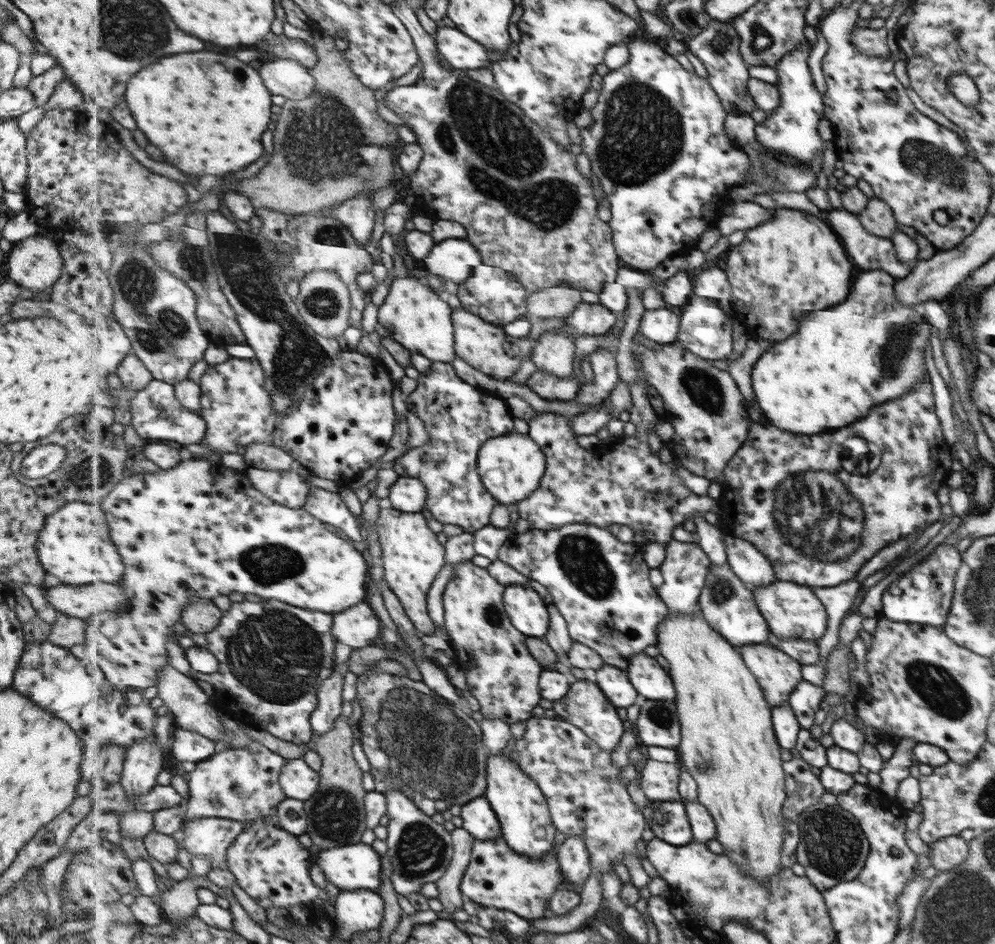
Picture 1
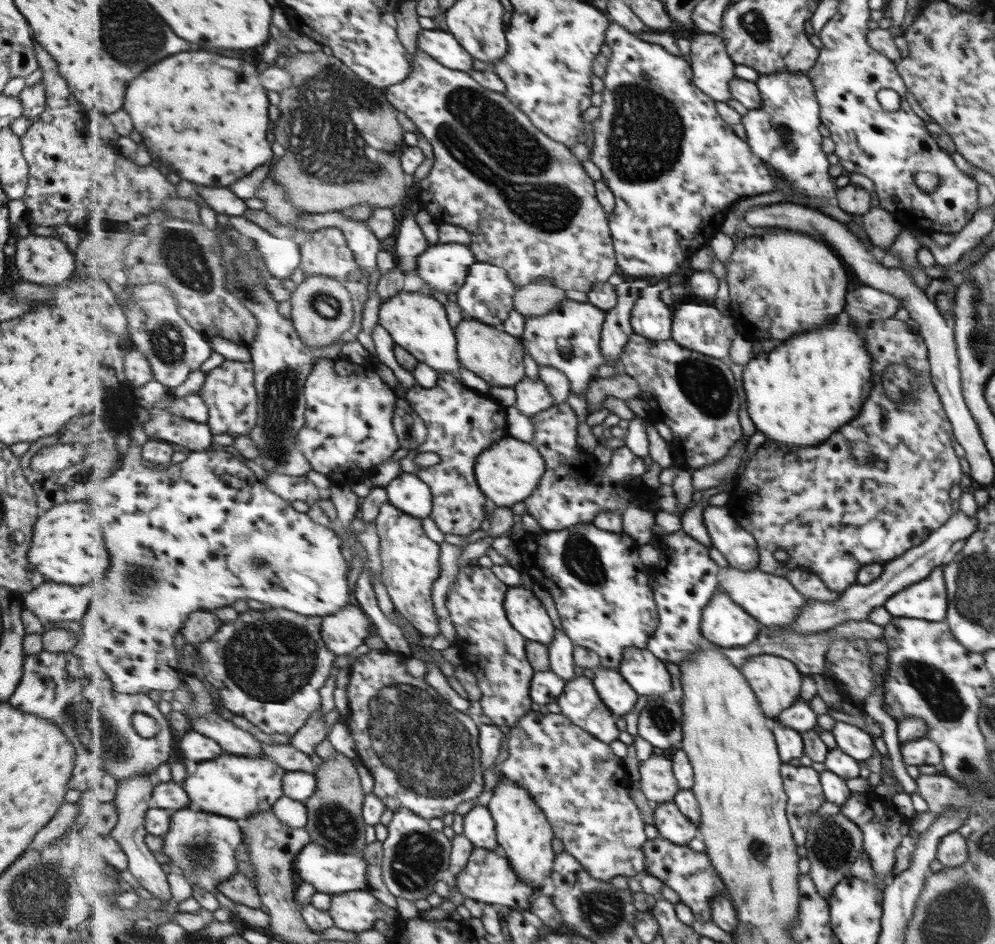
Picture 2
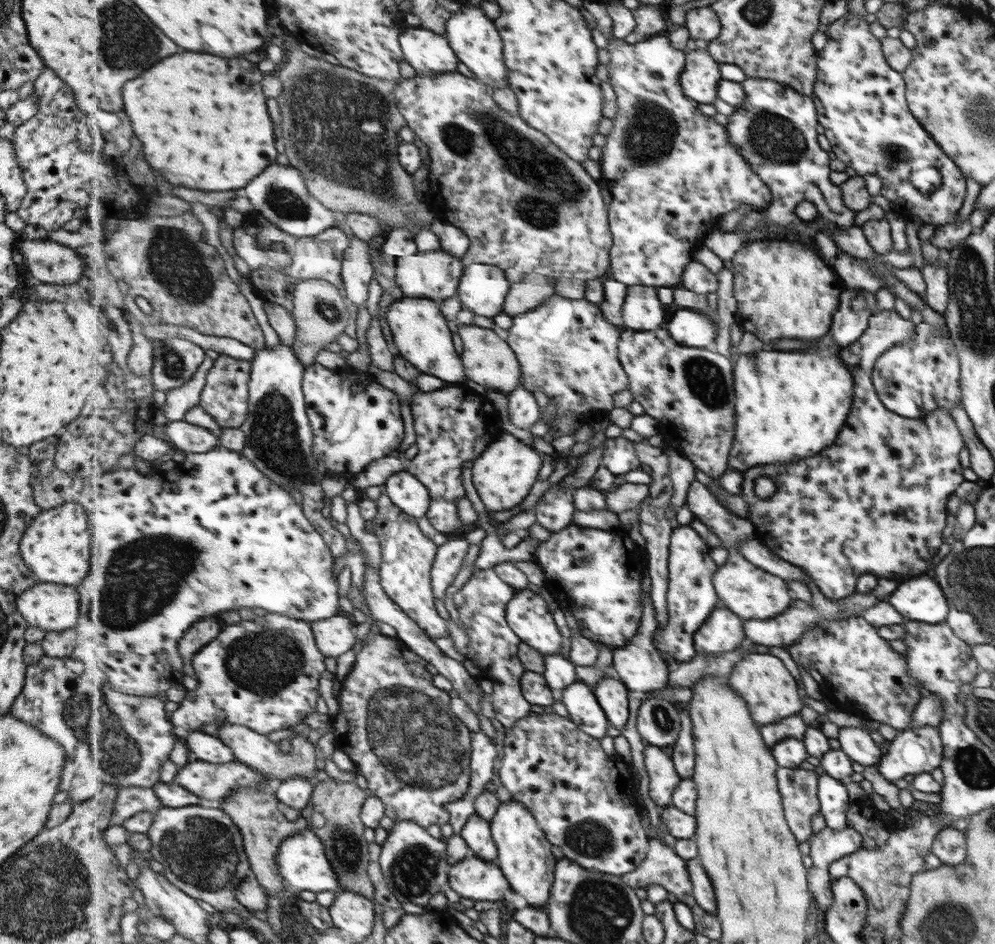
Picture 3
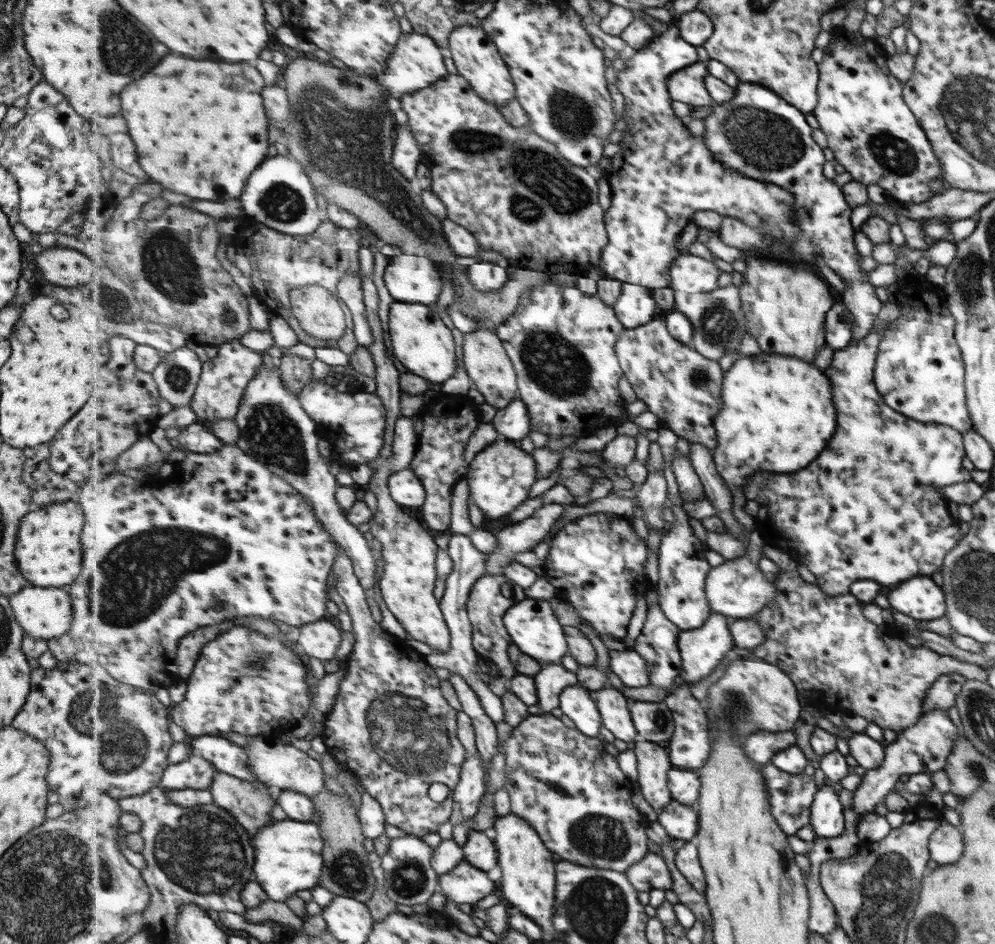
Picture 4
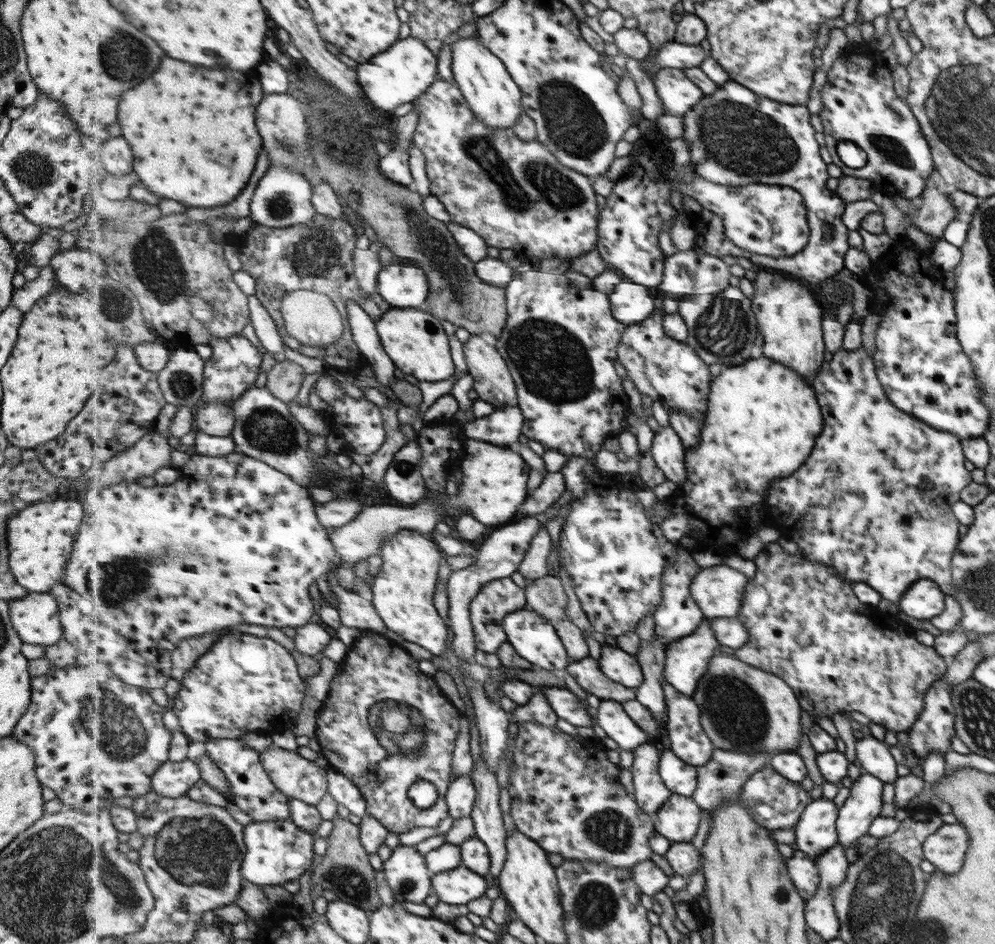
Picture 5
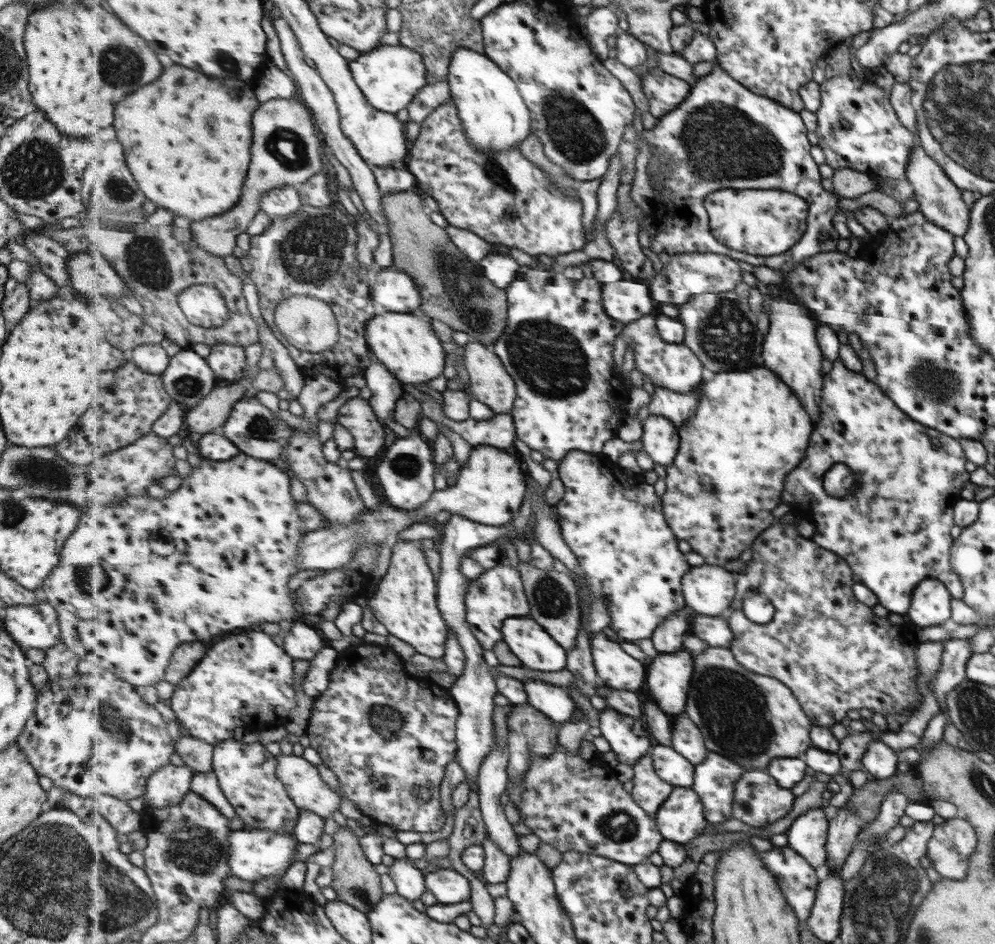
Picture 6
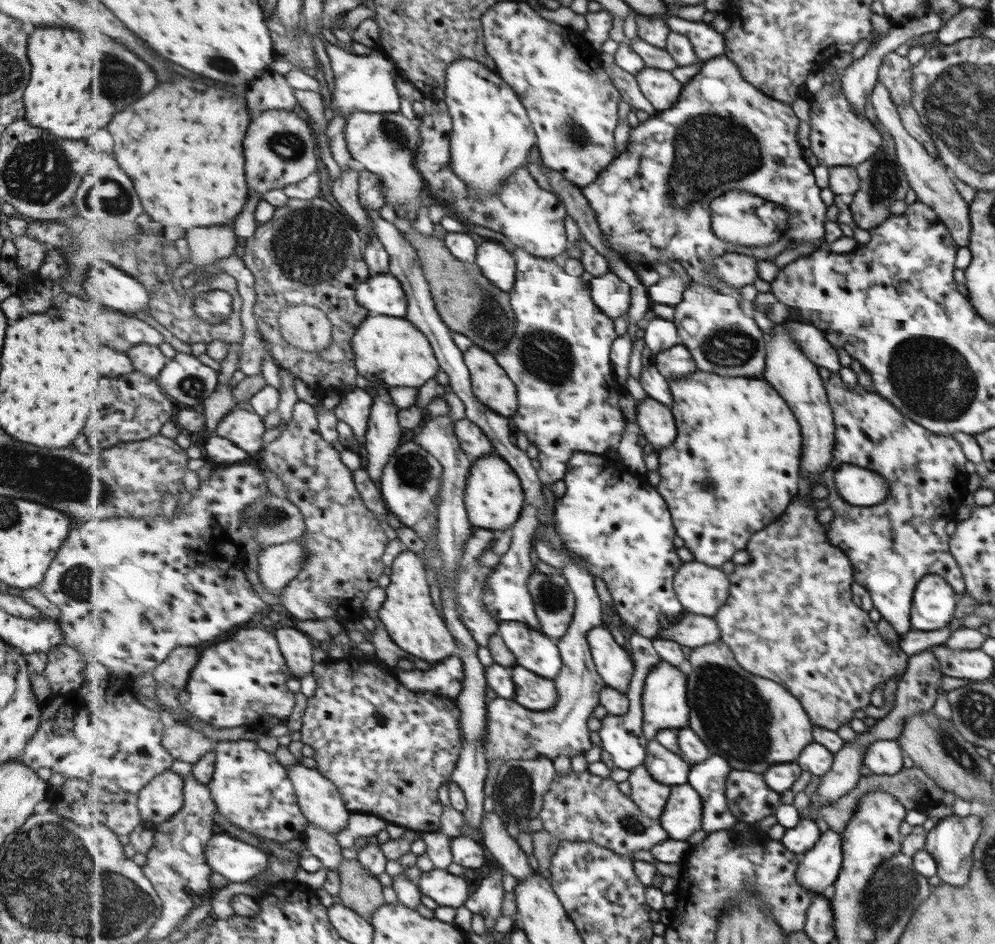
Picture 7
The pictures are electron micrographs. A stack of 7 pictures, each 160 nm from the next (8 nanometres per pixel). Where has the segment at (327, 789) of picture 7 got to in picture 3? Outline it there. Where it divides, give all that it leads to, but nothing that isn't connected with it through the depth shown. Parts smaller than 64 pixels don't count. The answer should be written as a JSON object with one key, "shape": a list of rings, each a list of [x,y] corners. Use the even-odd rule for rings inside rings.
{"shape":[[[224,724],[219,727],[218,737],[227,746],[233,749],[237,760],[243,764],[258,770],[263,773],[270,781],[274,783],[287,782],[293,780],[295,777],[305,777],[305,780],[315,783],[315,762],[317,762],[317,752],[315,752],[315,743],[309,742],[307,732],[297,735],[291,740],[292,748],[287,754],[279,751],[278,747],[260,732],[255,732],[253,729],[243,726],[241,724]]]}

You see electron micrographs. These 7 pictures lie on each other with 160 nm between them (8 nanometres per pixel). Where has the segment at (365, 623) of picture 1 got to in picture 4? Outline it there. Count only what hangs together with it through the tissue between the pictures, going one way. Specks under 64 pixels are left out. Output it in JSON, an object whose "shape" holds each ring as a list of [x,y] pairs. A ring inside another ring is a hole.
{"shape":[[[328,616],[303,625],[299,630],[297,645],[303,647],[309,657],[319,659],[322,663],[335,659],[345,637],[336,621]]]}

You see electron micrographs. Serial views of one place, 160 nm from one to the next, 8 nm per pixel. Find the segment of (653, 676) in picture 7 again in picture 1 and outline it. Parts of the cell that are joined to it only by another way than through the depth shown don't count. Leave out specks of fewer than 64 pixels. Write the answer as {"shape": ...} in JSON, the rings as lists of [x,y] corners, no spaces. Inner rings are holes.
{"shape":[[[728,562],[720,565],[714,563],[709,568],[706,580],[700,596],[699,608],[702,609],[711,626],[734,646],[743,648],[751,644],[764,644],[770,635],[768,624],[756,605],[755,593],[739,578],[732,566]]]}

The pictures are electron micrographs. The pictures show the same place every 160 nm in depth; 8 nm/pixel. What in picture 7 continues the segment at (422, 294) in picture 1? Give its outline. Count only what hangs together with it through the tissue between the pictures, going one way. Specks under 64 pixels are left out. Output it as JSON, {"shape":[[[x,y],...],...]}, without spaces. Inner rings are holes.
{"shape":[[[369,315],[359,326],[352,341],[354,353],[356,354],[356,364],[359,367],[359,374],[369,381],[369,385],[390,386],[410,386],[419,388],[427,380],[435,378],[439,374],[440,362],[435,354],[433,345],[428,336],[405,318],[395,316]]]}

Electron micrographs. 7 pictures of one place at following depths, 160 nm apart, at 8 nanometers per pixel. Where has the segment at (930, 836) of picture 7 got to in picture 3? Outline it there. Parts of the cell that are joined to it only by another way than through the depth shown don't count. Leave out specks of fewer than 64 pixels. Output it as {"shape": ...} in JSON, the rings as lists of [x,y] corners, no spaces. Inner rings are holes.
{"shape":[[[953,826],[943,827],[931,843],[930,853],[940,860],[941,866],[952,869],[959,866],[959,862],[963,862],[965,843],[963,832],[957,831]]]}

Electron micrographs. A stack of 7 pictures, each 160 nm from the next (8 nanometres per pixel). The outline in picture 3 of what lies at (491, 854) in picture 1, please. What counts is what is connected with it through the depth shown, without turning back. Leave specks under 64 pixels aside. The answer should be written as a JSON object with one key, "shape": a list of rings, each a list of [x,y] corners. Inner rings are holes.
{"shape":[[[465,856],[451,867],[449,884],[467,904],[476,900],[503,900],[507,890],[513,891],[503,869],[483,857]]]}

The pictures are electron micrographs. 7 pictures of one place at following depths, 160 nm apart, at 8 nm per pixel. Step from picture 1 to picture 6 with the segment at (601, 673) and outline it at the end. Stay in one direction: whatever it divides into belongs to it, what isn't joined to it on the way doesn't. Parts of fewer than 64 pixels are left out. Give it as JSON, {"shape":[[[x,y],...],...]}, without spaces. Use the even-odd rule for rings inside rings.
{"shape":[[[607,706],[600,712],[599,728],[619,762],[634,766],[653,746],[645,718],[626,716]]]}

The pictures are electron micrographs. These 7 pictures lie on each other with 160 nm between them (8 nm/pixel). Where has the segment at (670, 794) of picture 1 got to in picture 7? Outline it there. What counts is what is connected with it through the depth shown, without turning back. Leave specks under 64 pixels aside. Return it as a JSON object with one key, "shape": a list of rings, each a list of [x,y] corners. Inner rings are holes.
{"shape":[[[646,764],[635,767],[627,780],[631,786],[632,799],[651,818],[660,819],[669,802],[671,786],[655,780]]]}

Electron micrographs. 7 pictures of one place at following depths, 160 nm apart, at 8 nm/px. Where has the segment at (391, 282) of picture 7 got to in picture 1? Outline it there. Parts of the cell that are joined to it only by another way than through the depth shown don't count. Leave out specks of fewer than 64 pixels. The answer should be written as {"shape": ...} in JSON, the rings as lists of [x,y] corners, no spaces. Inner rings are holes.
{"shape":[[[449,238],[435,244],[424,261],[434,281],[458,285],[473,276],[475,268],[484,263],[480,250],[468,239],[461,238]]]}

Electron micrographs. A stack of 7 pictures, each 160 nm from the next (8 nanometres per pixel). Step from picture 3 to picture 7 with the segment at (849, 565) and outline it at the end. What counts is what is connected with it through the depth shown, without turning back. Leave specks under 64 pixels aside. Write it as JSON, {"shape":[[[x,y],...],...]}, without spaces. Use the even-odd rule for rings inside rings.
{"shape":[[[838,371],[830,373],[825,383],[835,423],[835,446],[830,463],[816,478],[816,482],[828,489],[827,507],[832,510],[831,520],[825,526],[826,536],[831,545],[842,549],[850,559],[855,582],[865,587],[880,618],[891,624],[896,634],[901,636],[912,628],[909,610],[915,583],[920,578],[925,575],[941,576],[955,594],[965,591],[961,568],[954,557],[949,556],[945,534],[945,524],[953,522],[956,510],[968,493],[969,474],[963,470],[965,458],[953,436],[932,433],[909,417],[903,417],[890,401],[878,393],[869,392],[858,384],[847,388]],[[840,464],[852,464],[876,472],[887,483],[887,496],[873,506],[853,506],[841,500],[832,480],[833,471]]]}

